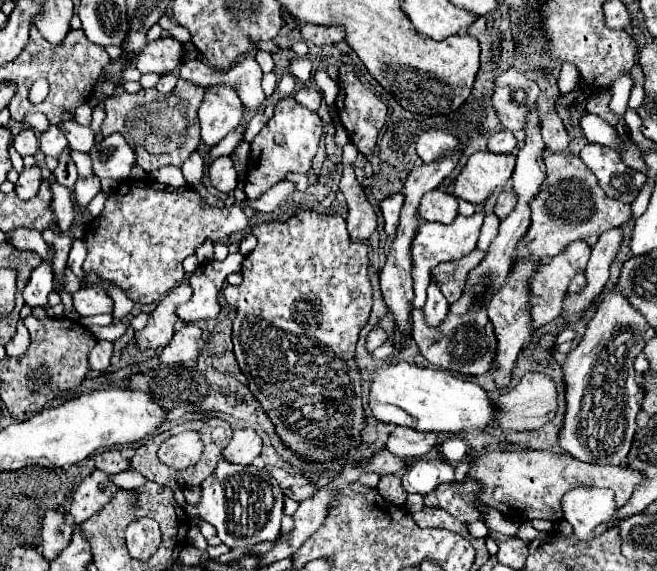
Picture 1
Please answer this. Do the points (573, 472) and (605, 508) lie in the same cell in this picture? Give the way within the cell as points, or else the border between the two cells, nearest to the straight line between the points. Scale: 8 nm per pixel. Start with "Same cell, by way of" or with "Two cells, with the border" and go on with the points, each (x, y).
Two cells, with the border (563, 519), (562, 497), (568, 491), (574, 489), (574, 487), (584, 486), (611, 489), (614, 492), (617, 508)

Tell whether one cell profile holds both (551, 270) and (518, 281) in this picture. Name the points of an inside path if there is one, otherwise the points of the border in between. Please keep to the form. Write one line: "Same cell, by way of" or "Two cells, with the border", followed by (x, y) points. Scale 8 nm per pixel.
Two cells, with the border (538, 264), (538, 268), (534, 271), (528, 283), (528, 305), (530, 306), (530, 327), (539, 332)

